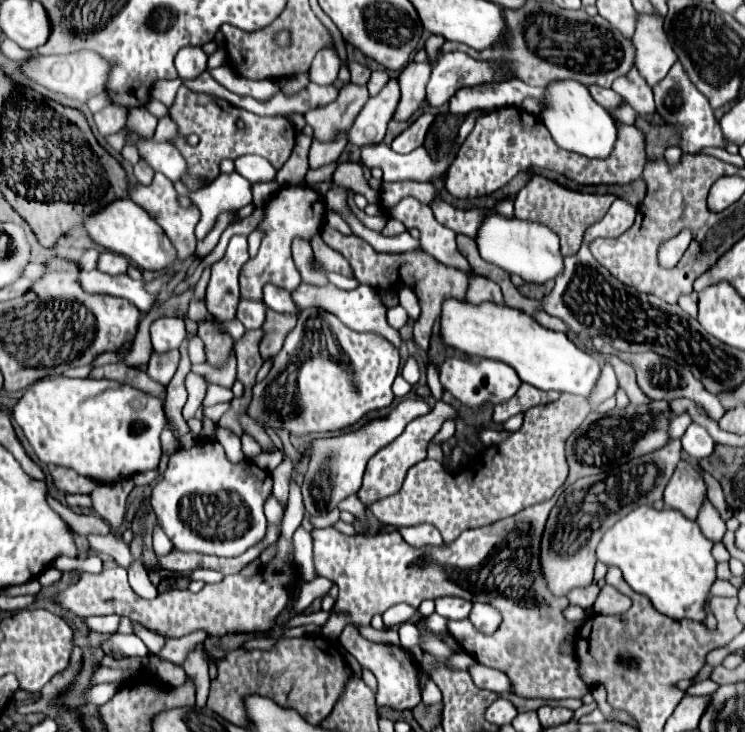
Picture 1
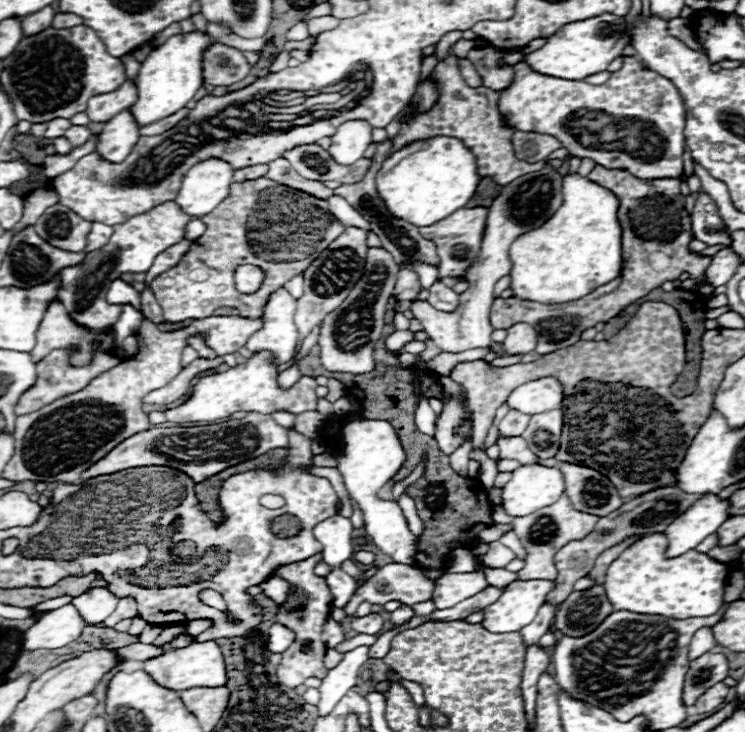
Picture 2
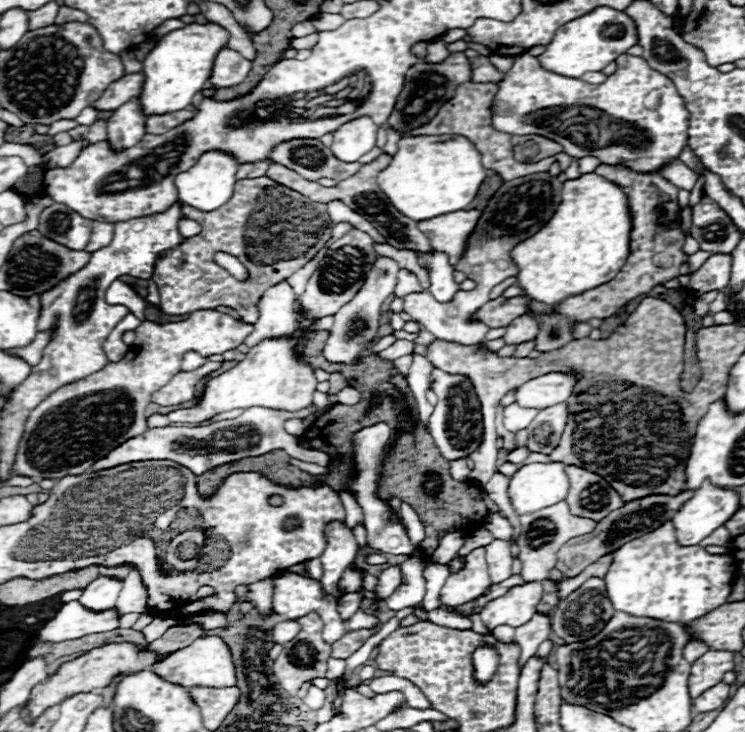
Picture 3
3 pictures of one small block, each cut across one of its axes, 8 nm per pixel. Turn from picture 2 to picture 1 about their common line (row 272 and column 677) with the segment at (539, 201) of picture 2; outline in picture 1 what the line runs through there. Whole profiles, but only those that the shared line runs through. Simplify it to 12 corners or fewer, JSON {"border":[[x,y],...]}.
{"border":[[672,474],[668,508],[696,520],[706,484],[700,474]]}

